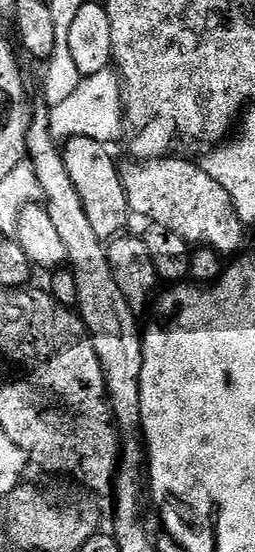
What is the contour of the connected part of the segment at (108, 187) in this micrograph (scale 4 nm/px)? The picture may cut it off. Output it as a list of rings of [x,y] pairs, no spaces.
[[[72,137],[63,145],[64,163],[67,172],[84,201],[86,216],[90,216],[90,224],[94,224],[94,232],[105,240],[111,240],[125,233],[124,225],[130,219],[126,188],[122,184],[117,159],[114,160],[107,143],[92,140],[90,137]]]

